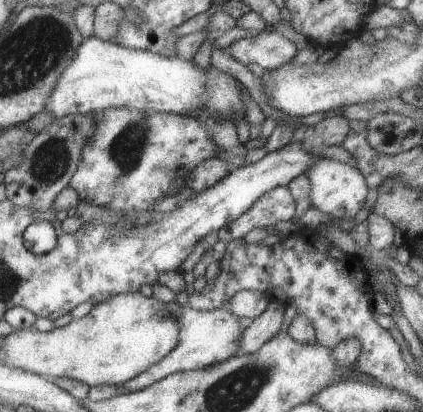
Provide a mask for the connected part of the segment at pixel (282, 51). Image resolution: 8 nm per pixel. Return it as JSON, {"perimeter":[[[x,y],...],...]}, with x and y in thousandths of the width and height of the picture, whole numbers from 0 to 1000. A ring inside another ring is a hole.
{"perimeter":[[[629,66],[612,85],[546,104],[527,126],[574,158],[608,153],[629,172],[688,150],[707,121],[693,100]]]}

